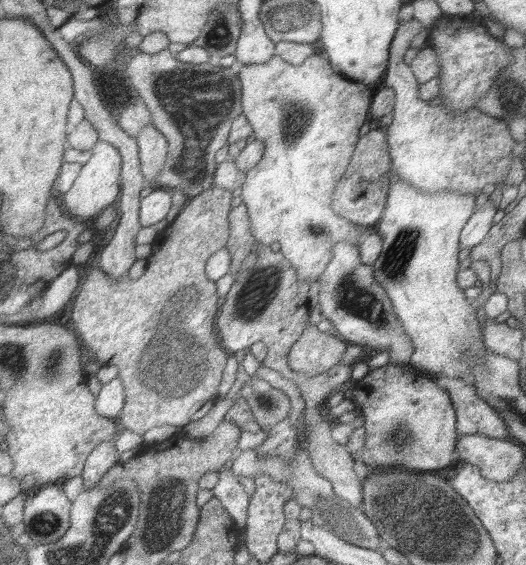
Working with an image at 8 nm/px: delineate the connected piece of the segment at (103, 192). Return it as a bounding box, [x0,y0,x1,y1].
[60,140,122,222]

